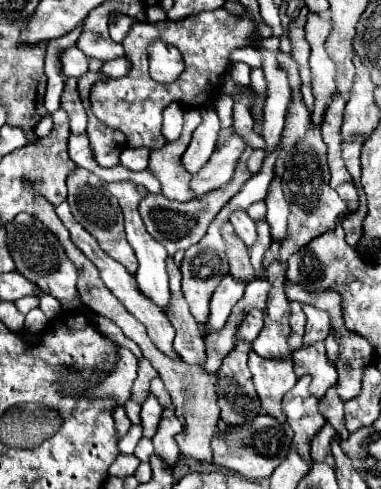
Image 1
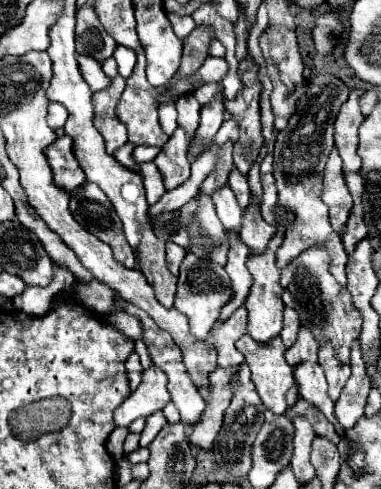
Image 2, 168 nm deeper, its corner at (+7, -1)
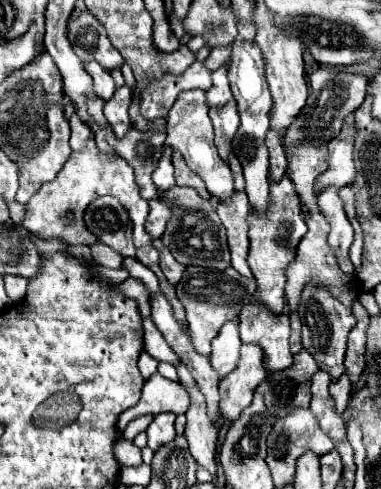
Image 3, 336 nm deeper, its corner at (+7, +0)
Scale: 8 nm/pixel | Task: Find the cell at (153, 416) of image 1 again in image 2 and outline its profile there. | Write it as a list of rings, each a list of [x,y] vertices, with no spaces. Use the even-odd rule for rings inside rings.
[[[158,411],[158,413],[150,415],[150,417],[146,419],[146,427],[144,427],[144,431],[142,431],[140,447],[148,447],[148,445],[152,443],[152,439],[160,433],[160,429],[162,429],[164,425],[166,425],[166,417],[164,417],[164,413],[162,413],[162,411]]]

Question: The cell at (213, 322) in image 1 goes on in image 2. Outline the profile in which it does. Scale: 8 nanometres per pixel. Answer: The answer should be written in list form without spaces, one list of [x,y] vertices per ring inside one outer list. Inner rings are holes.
[[[228,233],[230,239],[230,253],[228,253],[228,263],[226,263],[226,271],[232,279],[232,291],[234,297],[228,305],[222,307],[220,313],[220,321],[226,321],[248,297],[248,289],[252,287],[252,275],[246,269],[246,255],[250,253],[250,249],[238,239],[238,233]]]

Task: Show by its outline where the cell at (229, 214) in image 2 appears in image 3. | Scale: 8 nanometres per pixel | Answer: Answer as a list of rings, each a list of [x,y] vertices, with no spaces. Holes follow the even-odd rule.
[[[202,90],[180,92],[166,122],[168,122],[168,136],[166,136],[166,142],[162,148],[170,148],[170,146],[176,148],[184,156],[186,164],[206,182],[206,188],[212,198],[216,198],[218,202],[230,200],[234,194],[234,180],[230,168],[220,160],[216,146],[214,146],[214,132],[212,132],[212,122],[208,116],[204,92]]]

